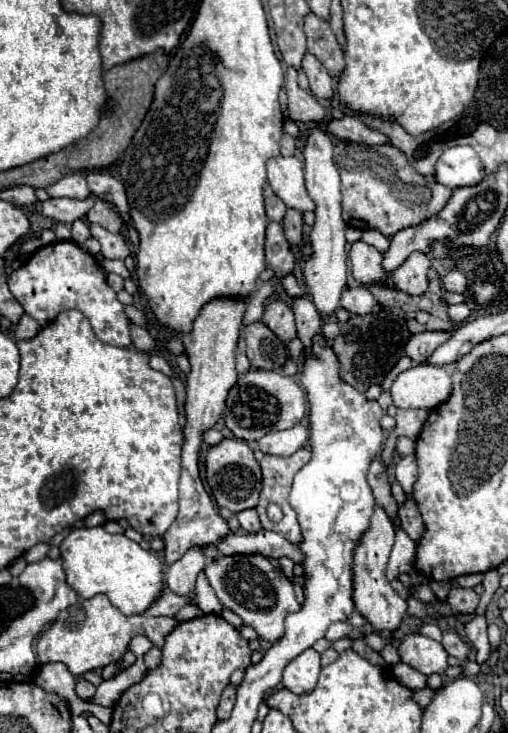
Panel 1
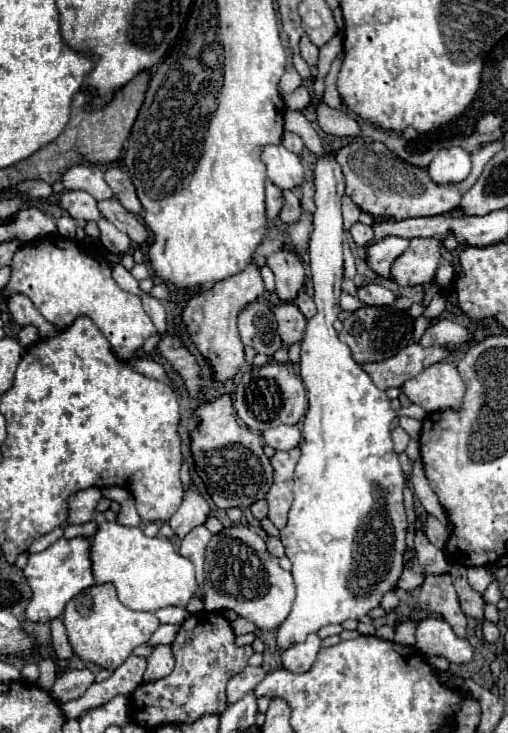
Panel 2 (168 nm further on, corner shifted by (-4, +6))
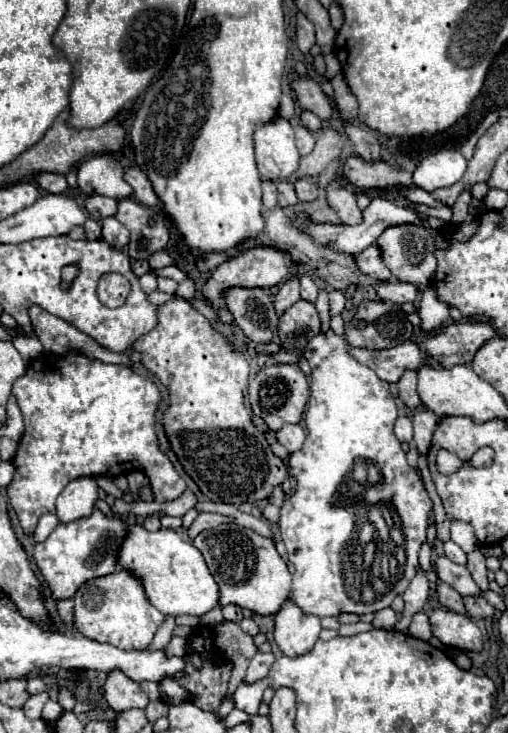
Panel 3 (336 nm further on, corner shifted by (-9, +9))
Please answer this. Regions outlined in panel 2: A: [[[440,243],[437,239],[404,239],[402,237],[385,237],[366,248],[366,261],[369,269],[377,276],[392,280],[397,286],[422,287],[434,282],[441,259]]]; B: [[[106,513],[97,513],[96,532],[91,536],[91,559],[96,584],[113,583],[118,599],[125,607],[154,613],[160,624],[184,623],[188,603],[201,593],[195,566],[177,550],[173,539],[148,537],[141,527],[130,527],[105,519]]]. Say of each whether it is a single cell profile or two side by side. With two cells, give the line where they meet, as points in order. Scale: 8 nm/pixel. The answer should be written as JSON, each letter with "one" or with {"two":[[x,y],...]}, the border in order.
{"A":{"two":[[410,239],[406,247],[391,263],[389,278]]},"B":{"two":[[185,609],[172,605],[159,608],[154,613]]}}

